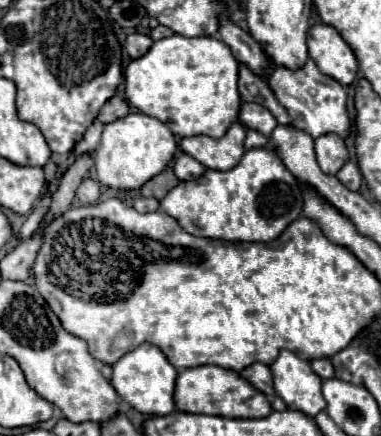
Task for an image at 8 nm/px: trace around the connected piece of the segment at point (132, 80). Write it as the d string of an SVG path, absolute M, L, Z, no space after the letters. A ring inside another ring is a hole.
M173 34L153 42L145 56L131 60L125 68L125 94L133 108L161 120L181 138L197 134L221 138L239 118L241 94L237 74L239 64L225 42L213 36L187 38Z

